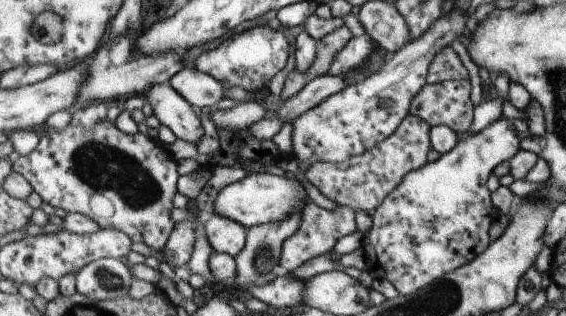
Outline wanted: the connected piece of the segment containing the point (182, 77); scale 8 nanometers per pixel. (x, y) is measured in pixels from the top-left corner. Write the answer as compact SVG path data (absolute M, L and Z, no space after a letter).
M194 68L179 70L169 78L167 83L187 104L195 108L207 106L213 110L217 102L221 102L223 98L229 98L229 100L233 98L240 103L245 103L247 100L255 103L257 100L256 91L247 92L247 90L241 90L240 86L223 90L223 86L217 80L197 72Z

